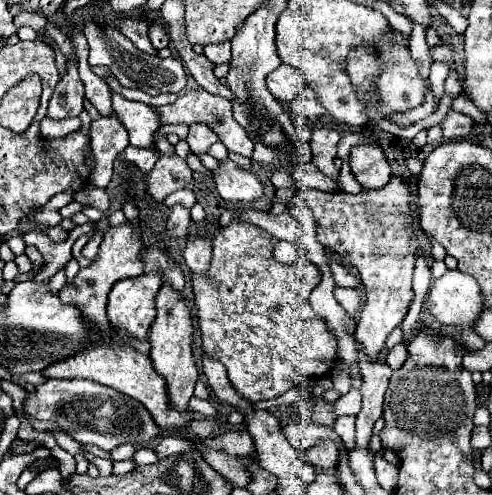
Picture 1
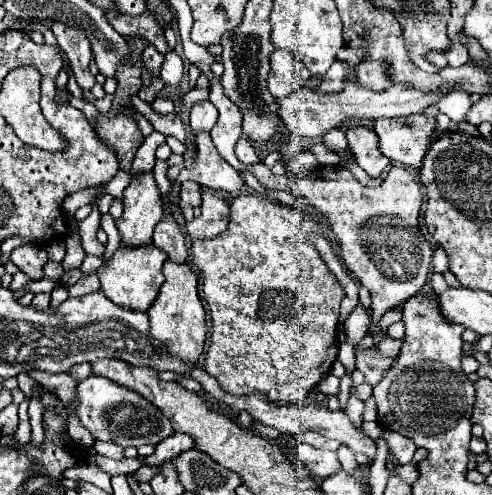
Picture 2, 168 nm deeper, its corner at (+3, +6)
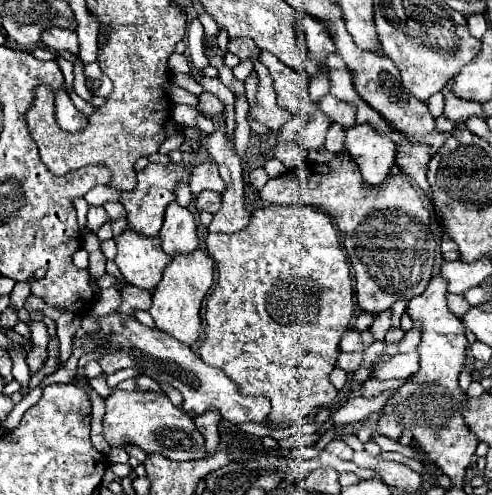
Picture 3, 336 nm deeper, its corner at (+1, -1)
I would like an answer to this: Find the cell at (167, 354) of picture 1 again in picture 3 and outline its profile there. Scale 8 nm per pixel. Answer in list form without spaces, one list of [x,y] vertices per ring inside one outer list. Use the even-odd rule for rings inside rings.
[[[195,250],[189,256],[175,256],[165,268],[163,280],[159,282],[157,290],[153,292],[153,304],[149,308],[149,314],[153,316],[155,326],[159,330],[169,332],[179,342],[187,346],[195,346],[203,332],[199,318],[201,302],[209,292],[211,284],[213,284],[213,260],[209,254],[205,254],[203,250]]]

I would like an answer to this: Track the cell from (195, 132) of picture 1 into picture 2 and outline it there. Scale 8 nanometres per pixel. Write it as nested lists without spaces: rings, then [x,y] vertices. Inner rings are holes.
[[[209,99],[197,101],[193,105],[189,117],[191,117],[191,129],[193,131],[201,131],[201,129],[211,131],[213,125],[217,123],[217,109],[215,109],[215,105]]]

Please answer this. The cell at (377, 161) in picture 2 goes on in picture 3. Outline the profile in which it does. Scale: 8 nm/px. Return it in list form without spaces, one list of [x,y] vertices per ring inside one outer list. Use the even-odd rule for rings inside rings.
[[[369,124],[349,128],[345,148],[357,162],[363,180],[369,184],[381,184],[395,164],[395,144],[385,136],[379,136]]]

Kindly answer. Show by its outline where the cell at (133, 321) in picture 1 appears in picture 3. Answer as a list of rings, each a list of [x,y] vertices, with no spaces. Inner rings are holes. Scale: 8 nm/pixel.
[[[125,230],[117,240],[115,264],[123,278],[147,292],[155,292],[171,256],[161,250],[159,238],[145,238],[133,230]]]

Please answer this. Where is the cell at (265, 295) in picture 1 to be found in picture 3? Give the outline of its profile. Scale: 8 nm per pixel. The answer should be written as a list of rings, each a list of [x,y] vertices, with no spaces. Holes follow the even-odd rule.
[[[265,206],[265,208],[257,208],[251,214],[249,226],[235,232],[235,234],[207,234],[205,238],[205,246],[207,246],[207,254],[215,260],[217,264],[217,286],[213,288],[207,306],[205,306],[205,336],[199,344],[199,354],[201,360],[207,366],[215,366],[221,368],[239,388],[239,392],[243,394],[253,394],[253,396],[267,396],[271,398],[271,414],[269,420],[273,424],[283,424],[289,426],[291,422],[305,418],[309,414],[315,414],[319,408],[331,406],[337,390],[329,380],[331,370],[335,368],[337,356],[339,356],[339,340],[341,334],[345,332],[345,328],[349,326],[351,318],[353,318],[353,308],[355,308],[355,294],[353,294],[353,286],[351,286],[351,278],[349,278],[349,264],[347,264],[347,252],[341,246],[339,234],[335,230],[335,226],[331,224],[329,216],[323,214],[317,208],[311,206]]]

